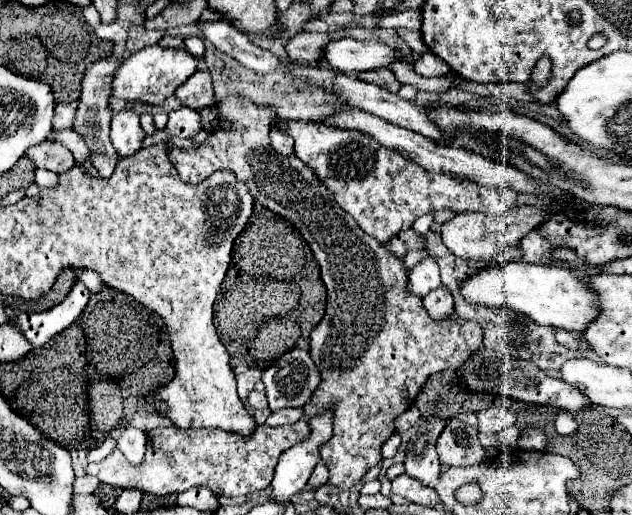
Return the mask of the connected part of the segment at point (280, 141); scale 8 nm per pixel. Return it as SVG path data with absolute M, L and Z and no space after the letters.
M276 128L270 130L270 140L272 140L272 148L278 154L282 154L282 156L292 156L294 154L294 150L292 150L294 148L294 142L292 142L292 138L280 134Z

